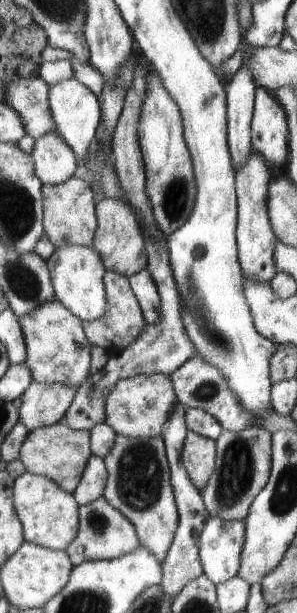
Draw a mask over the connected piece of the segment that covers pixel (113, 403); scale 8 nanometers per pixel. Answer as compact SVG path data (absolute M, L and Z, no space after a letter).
M142 374L120 379L106 397L104 404L105 421L120 435L129 438L160 436L162 426L177 401L174 386L166 374Z

